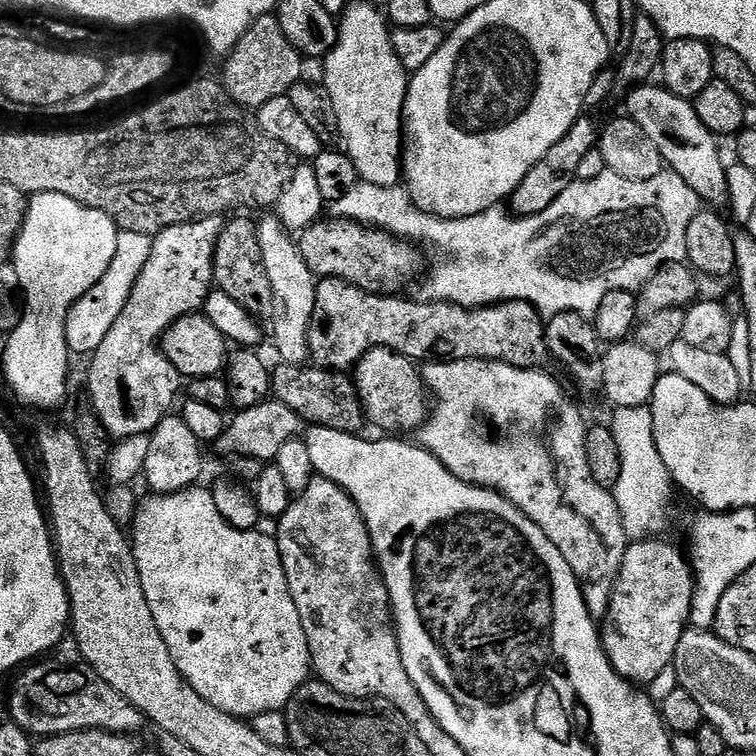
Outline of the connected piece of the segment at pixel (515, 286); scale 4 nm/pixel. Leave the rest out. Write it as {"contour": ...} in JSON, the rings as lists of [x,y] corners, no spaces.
{"contour":[[[600,170],[600,173],[593,180],[584,179],[577,178],[569,188],[562,190],[562,194],[558,194],[558,198],[554,198],[554,202],[550,202],[550,206],[546,206],[546,210],[542,210],[533,216],[519,217],[515,214],[510,214],[507,207],[497,206],[495,208],[487,208],[485,212],[479,212],[466,218],[447,220],[441,216],[432,216],[429,212],[421,210],[412,200],[412,197],[408,195],[407,187],[397,186],[395,188],[387,188],[386,186],[374,186],[373,184],[363,182],[356,183],[352,189],[347,191],[345,197],[338,198],[336,203],[331,205],[330,212],[336,218],[356,220],[360,224],[367,224],[373,228],[383,228],[384,231],[392,233],[393,236],[399,236],[402,240],[411,240],[427,249],[430,253],[430,271],[427,273],[427,276],[429,275],[428,281],[424,284],[422,296],[423,299],[429,302],[441,300],[447,304],[457,304],[463,308],[486,308],[489,304],[505,304],[508,300],[521,300],[535,306],[537,312],[544,318],[551,318],[563,312],[577,312],[579,316],[592,318],[595,317],[598,306],[602,302],[602,298],[606,298],[606,294],[610,294],[614,290],[636,292],[643,288],[644,283],[663,264],[679,264],[687,261],[686,226],[690,226],[692,219],[702,210],[702,201],[698,194],[694,194],[694,190],[690,190],[690,186],[686,186],[686,182],[682,182],[682,178],[678,173],[671,170],[659,172],[657,176],[649,180],[622,178],[618,174],[607,170]]]}

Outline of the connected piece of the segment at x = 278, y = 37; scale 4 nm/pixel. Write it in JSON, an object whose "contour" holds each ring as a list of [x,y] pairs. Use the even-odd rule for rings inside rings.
{"contour":[[[269,14],[252,23],[250,30],[246,30],[246,34],[242,34],[240,41],[232,47],[223,64],[222,83],[228,91],[230,99],[240,105],[241,109],[258,110],[266,102],[270,102],[270,98],[289,95],[291,88],[298,84],[304,76],[306,60],[290,42],[290,38],[286,38],[286,34],[282,34],[282,26],[276,21],[275,15]]]}

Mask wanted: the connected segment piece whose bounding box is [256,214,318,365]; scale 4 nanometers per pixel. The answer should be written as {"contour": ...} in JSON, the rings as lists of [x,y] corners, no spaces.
{"contour":[[[268,214],[256,225],[256,237],[260,247],[260,257],[266,278],[270,278],[270,290],[274,306],[270,323],[272,336],[276,339],[276,348],[280,351],[279,359],[289,364],[303,365],[309,359],[308,327],[312,324],[314,298],[316,297],[317,277],[306,266],[297,241],[275,214]]]}

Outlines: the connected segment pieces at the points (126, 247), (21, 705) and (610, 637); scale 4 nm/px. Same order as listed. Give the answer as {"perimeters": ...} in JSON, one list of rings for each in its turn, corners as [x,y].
{"perimeters":[[[[118,231],[118,246],[106,274],[102,274],[93,288],[76,301],[74,307],[68,309],[66,342],[69,353],[76,355],[77,352],[88,358],[98,350],[98,346],[102,346],[102,338],[110,334],[110,326],[114,326],[118,314],[122,314],[122,306],[126,306],[126,298],[130,298],[130,290],[134,290],[134,282],[138,282],[138,274],[142,274],[142,266],[146,266],[146,258],[150,258],[151,249],[152,237]]],[[[36,662],[31,666],[23,669],[24,676],[20,676],[16,680],[16,685],[12,688],[12,708],[10,707],[10,715],[15,724],[20,728],[23,728],[25,732],[31,734],[36,738],[43,738],[45,736],[61,736],[62,734],[70,734],[71,732],[85,732],[86,730],[102,730],[103,732],[122,732],[125,734],[139,733],[139,728],[146,724],[146,717],[141,714],[139,710],[133,706],[129,700],[122,698],[122,694],[118,694],[118,690],[114,690],[103,680],[98,673],[87,666],[61,666],[59,663],[53,662],[53,664],[40,664],[44,662]]],[[[649,538],[647,540],[637,540],[629,543],[624,550],[624,561],[620,567],[620,573],[616,579],[616,585],[612,591],[612,597],[610,598],[610,606],[608,607],[608,613],[604,615],[602,621],[602,643],[604,646],[604,652],[608,656],[608,660],[612,663],[612,669],[621,676],[623,680],[627,680],[636,686],[645,686],[644,684],[652,684],[664,671],[673,667],[676,651],[678,650],[678,642],[682,638],[682,634],[689,627],[690,617],[692,614],[692,593],[694,591],[694,573],[692,566],[687,555],[684,556],[675,548],[672,544],[667,544],[666,541],[660,540],[664,538]]]]}

